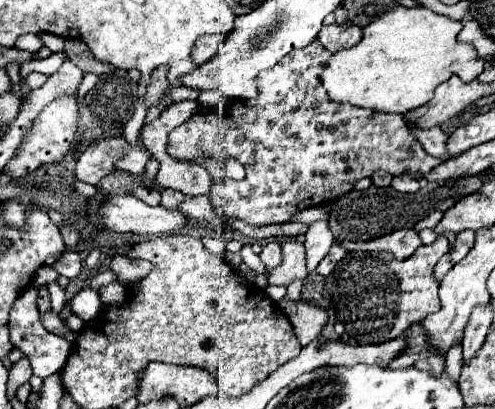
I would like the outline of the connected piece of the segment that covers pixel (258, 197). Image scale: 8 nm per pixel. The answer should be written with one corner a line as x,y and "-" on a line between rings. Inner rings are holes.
314,39
308,47
288,53
270,71
259,73
256,78
258,96
254,99
230,99
222,105
200,109
194,113
194,117
168,133
168,155
178,161
198,163
208,169
212,177
212,189
208,197
212,205
222,209
230,219
244,221
252,227
286,223
306,207
326,205
348,195
354,189
356,181
372,177
376,171
422,179
434,169
434,165
442,163
442,159
438,161
438,157
436,163
426,163
430,161
430,155
412,137
402,115
370,113
356,119
352,115
356,107
332,101
320,81
320,67
330,57
332,53
326,51
318,39
-
226,155
238,159
244,165
246,177
242,181
232,181
224,175
222,159

